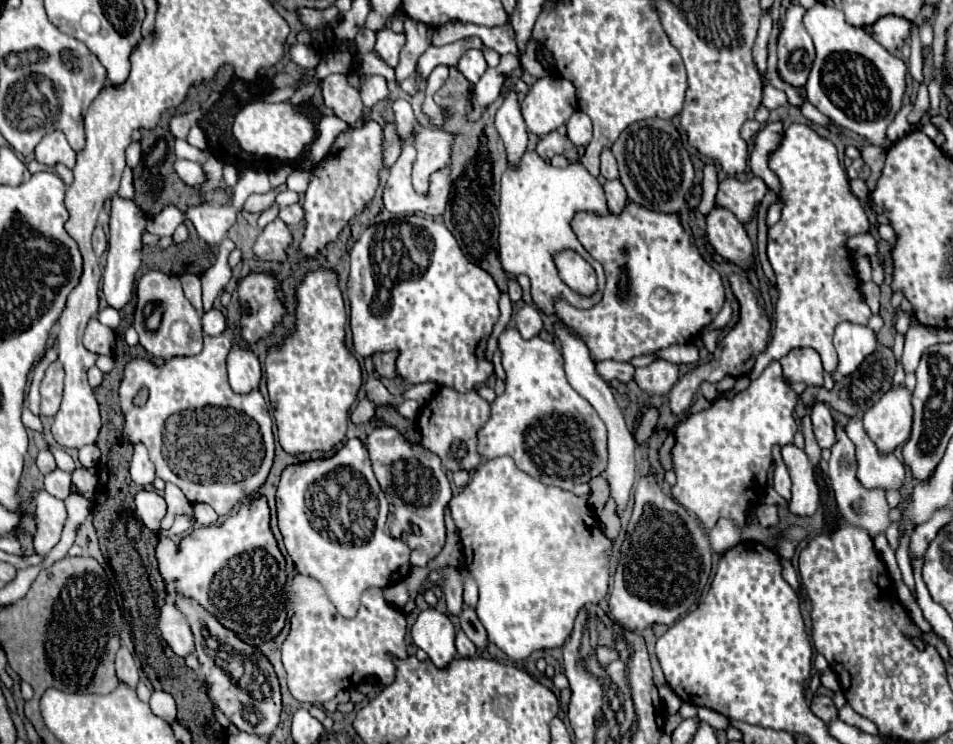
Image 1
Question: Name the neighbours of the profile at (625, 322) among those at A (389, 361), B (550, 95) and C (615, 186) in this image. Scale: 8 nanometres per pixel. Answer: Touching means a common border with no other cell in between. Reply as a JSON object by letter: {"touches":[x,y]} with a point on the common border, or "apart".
{"A":"apart","B":"apart","C":{"touches":[621,211]}}

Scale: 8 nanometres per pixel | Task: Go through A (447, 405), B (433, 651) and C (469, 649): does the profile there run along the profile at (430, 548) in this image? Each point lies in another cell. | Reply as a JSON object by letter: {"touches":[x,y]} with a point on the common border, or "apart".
{"A":{"touches":[435,454]},"B":"apart","C":"apart"}

